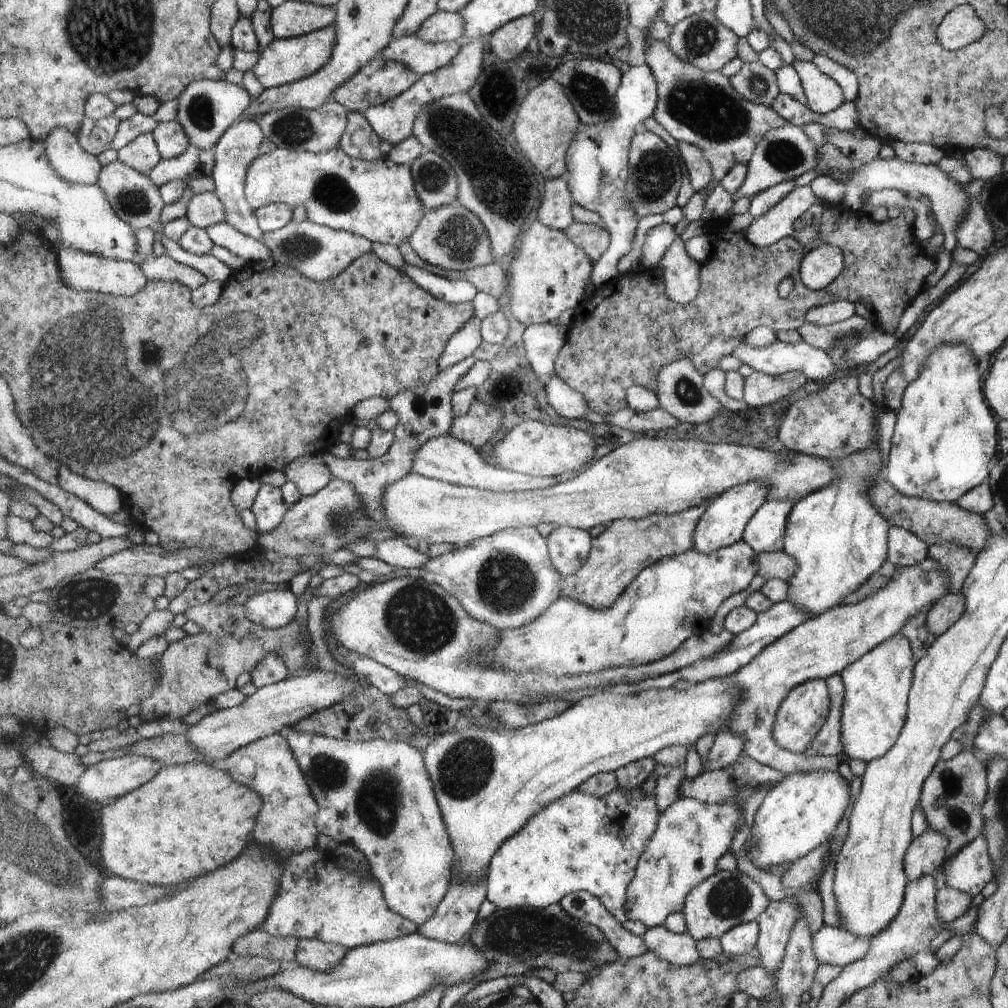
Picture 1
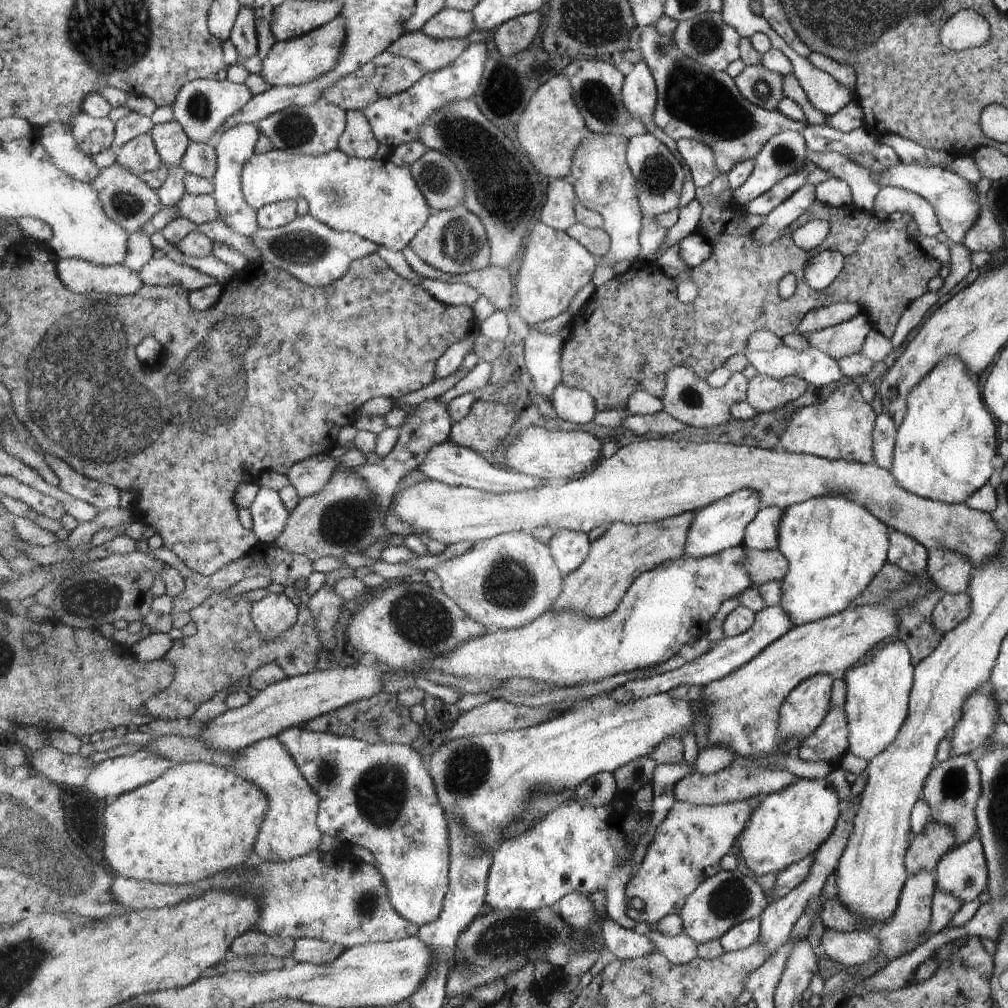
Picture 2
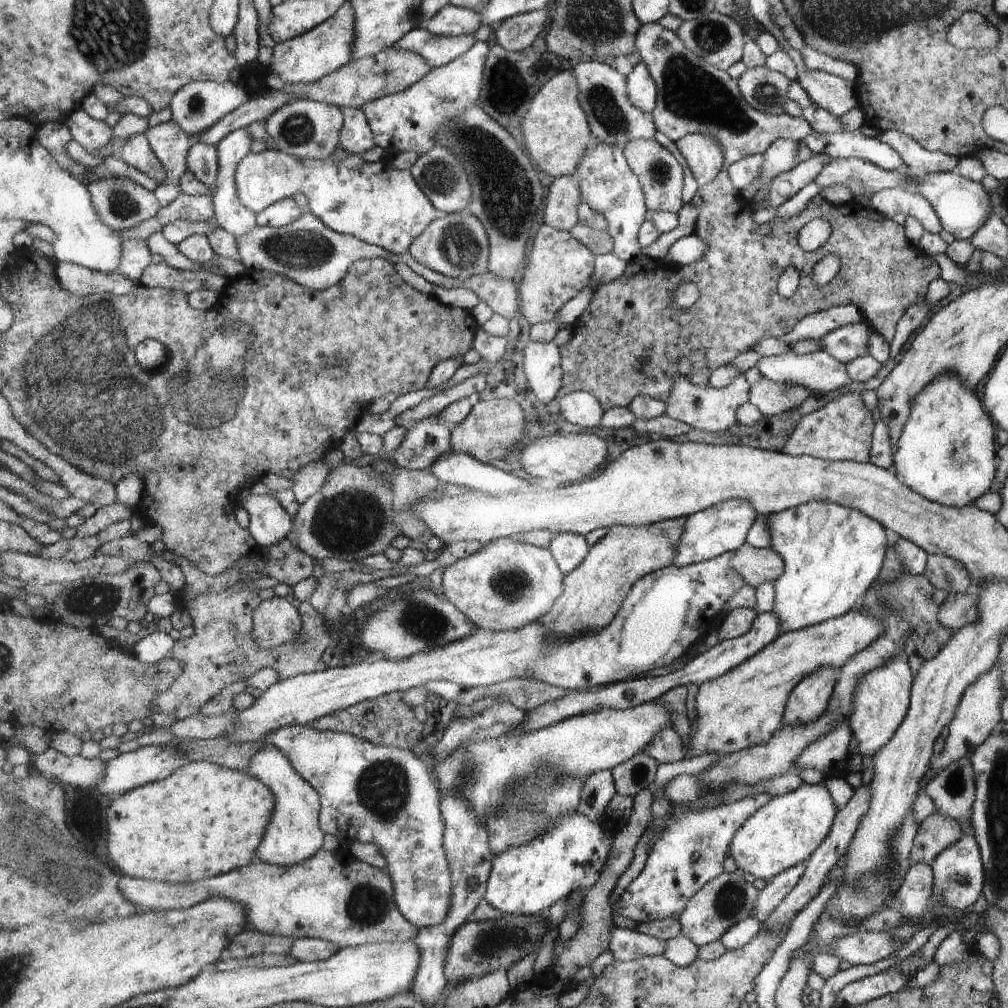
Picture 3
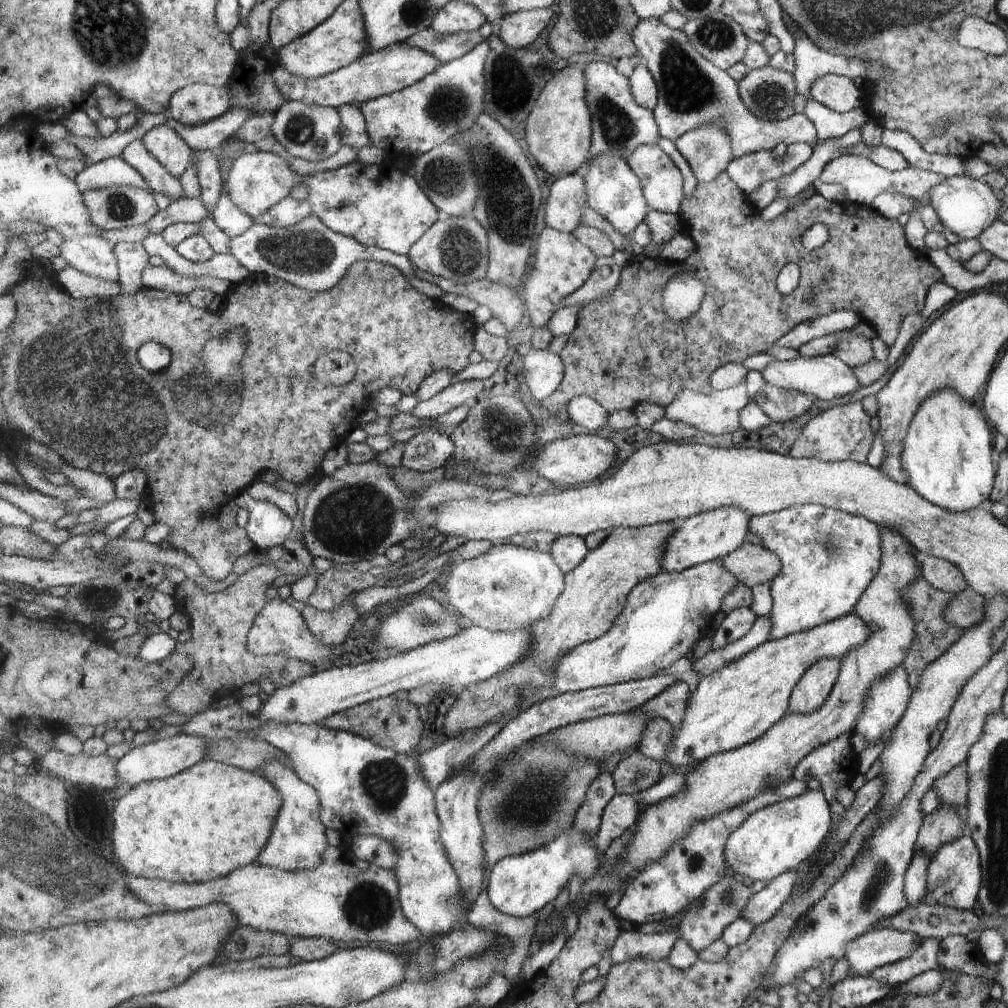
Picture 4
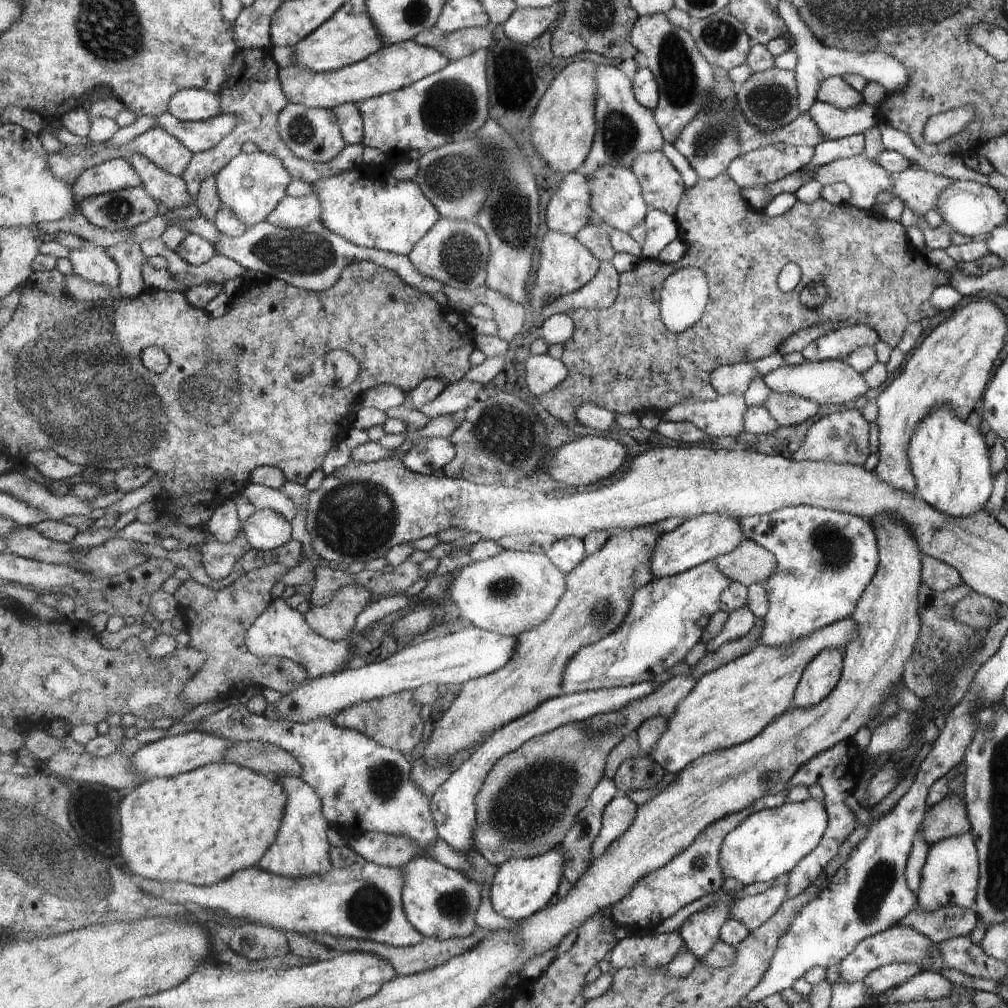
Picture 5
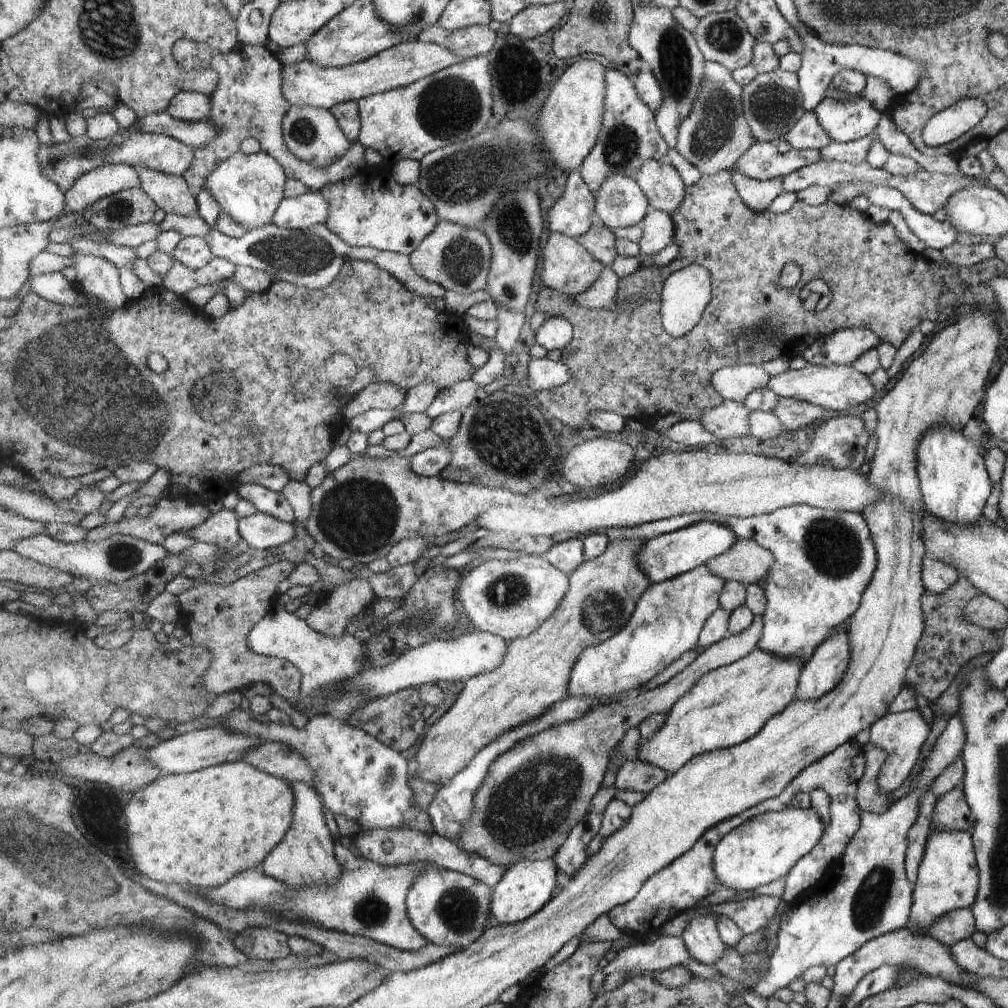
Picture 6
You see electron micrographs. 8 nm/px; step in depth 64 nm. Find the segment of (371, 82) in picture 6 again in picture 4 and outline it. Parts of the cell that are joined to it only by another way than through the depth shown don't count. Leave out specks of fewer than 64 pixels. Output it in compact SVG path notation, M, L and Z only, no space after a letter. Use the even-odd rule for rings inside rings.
M407 42L388 46L386 49L367 53L359 61L352 62L337 72L319 78L297 78L289 70L275 66L273 80L287 101L306 102L309 106L319 105L338 109L345 105L363 105L363 102L385 95L395 94L423 80L440 66L439 58L423 52L421 48L409 46Z

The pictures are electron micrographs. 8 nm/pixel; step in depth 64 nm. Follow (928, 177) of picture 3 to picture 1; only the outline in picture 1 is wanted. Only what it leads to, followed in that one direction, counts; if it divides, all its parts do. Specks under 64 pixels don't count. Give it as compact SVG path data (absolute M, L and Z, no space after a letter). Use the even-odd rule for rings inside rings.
M897 157L891 160L881 160L875 158L869 164L860 164L851 170L851 176L842 182L842 203L853 211L862 211L861 196L865 192L877 191L881 189L901 190L911 196L927 198L929 208L933 214L937 226L941 228L943 238L939 248L951 253L957 247L955 242L955 228L961 224L965 210L967 210L967 200L969 196L961 190L961 184L955 182L953 178L945 176L941 170L937 170L934 165L921 163L906 163Z

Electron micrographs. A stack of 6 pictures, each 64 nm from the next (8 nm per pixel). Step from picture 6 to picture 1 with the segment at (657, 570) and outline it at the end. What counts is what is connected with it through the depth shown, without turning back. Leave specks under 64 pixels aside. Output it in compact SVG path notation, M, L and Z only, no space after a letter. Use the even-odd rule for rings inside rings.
M747 482L747 484L733 486L733 488L725 490L723 494L715 496L703 510L703 516L695 530L693 550L709 554L709 552L715 552L715 550L739 542L742 539L742 533L745 532L747 522L755 514L755 510L766 501L767 490L769 488L763 482Z

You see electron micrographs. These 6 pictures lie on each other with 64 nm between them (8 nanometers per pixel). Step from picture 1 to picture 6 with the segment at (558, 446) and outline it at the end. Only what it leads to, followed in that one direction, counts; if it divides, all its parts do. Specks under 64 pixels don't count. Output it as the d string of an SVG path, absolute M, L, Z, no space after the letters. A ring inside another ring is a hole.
M594 438L586 440L568 452L567 458L561 462L561 474L564 480L577 488L597 488L612 482L619 482L619 478L625 475L629 476L631 474L629 468L635 458L637 459L636 452L629 444L611 438Z

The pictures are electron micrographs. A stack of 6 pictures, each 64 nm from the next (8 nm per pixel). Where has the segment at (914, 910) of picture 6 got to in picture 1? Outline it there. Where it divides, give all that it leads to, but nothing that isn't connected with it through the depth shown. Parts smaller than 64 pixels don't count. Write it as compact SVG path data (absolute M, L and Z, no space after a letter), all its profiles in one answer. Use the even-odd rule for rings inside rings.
M979 834L951 858L944 860L938 872L943 873L945 888L965 892L971 898L979 894L985 884L993 878L991 857L987 852L983 834Z

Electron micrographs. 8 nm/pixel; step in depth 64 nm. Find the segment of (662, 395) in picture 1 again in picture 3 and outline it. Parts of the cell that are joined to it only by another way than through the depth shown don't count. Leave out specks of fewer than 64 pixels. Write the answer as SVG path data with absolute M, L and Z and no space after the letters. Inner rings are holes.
M743 373L737 374L731 384L720 389L712 386L695 386L691 380L687 380L683 375L677 375L675 386L671 390L671 398L667 403L667 414L675 420L691 425L693 428L705 430L707 432L723 432L731 428L736 423L735 410L742 404L748 402L749 384L745 380Z

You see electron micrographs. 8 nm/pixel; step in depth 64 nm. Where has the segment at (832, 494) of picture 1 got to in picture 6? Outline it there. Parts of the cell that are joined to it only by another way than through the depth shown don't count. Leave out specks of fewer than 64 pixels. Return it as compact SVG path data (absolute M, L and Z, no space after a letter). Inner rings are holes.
M795 504L771 511L767 514L752 517L723 517L710 513L695 513L681 515L675 518L663 519L631 528L607 528L603 530L609 542L617 540L644 540L661 536L665 533L693 526L697 522L708 520L715 524L727 526L736 537L754 540L761 548L765 548L773 557L773 564L764 576L766 595L766 610L762 614L762 631L757 641L757 650L779 658L799 658L803 664L811 658L815 647L833 633L833 628L847 623L848 618L857 610L863 589L869 582L875 565L876 556L871 534L859 513L845 510L831 510Z

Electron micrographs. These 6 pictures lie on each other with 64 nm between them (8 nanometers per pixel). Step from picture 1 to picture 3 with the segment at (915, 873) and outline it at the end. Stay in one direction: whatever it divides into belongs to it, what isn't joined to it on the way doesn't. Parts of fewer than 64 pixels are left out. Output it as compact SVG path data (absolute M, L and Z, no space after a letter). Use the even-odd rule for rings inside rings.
M939 812L930 814L918 824L907 858L908 866L917 862L930 865L941 850L953 846L962 835L955 820L943 818Z

